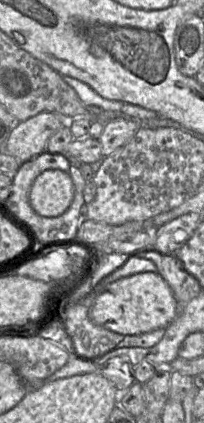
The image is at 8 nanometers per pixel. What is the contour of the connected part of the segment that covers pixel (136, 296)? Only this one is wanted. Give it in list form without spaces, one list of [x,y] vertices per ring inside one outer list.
[[[156,272],[137,273],[112,283],[93,302],[88,317],[95,325],[121,335],[136,335],[166,328],[176,317],[174,295]]]

